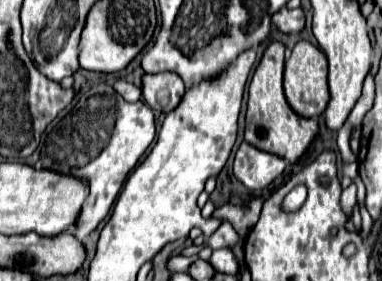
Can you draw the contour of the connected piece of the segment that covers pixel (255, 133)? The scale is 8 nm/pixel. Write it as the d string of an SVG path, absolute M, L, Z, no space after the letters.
M271 43L255 69L255 75L249 85L249 103L247 103L247 127L245 141L261 151L273 153L287 163L299 163L299 159L309 151L311 143L319 135L319 121L297 117L295 111L285 101L283 95L283 45Z

